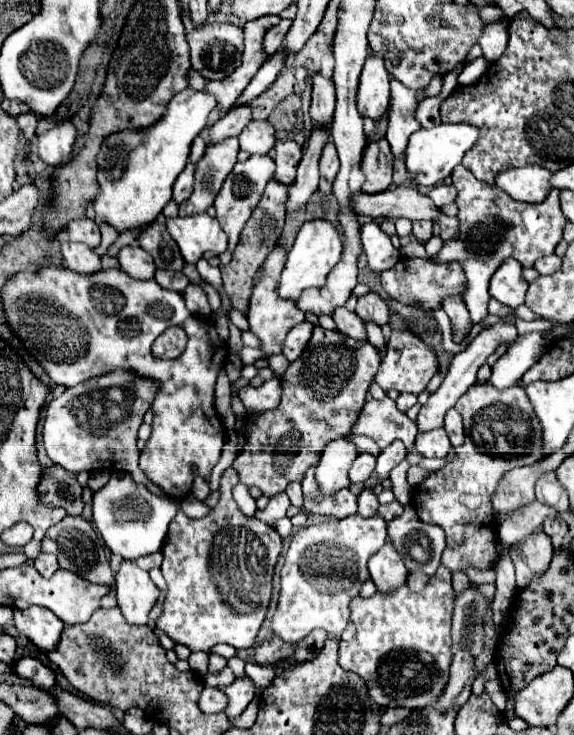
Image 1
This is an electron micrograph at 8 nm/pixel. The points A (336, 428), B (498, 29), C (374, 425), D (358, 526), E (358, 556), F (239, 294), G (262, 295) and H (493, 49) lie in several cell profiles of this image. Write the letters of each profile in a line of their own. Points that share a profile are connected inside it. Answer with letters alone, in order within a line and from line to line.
A
B H
C
D E
F
G

